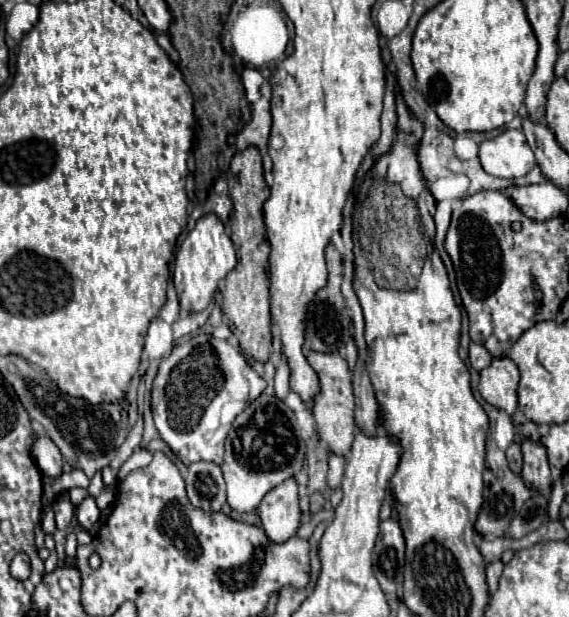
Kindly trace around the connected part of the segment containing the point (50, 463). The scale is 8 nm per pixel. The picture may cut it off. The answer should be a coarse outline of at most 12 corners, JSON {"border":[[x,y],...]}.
{"border":[[35,435],[31,453],[37,467],[61,475],[63,455],[47,435]]}

